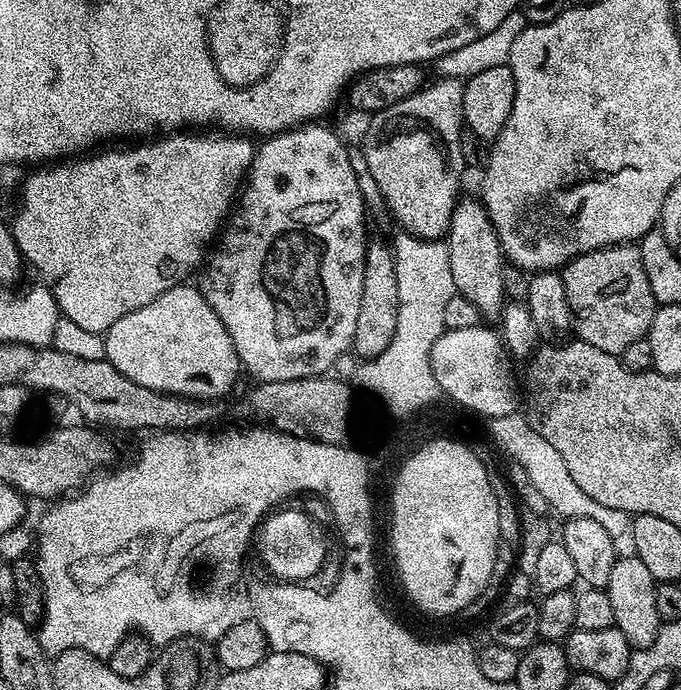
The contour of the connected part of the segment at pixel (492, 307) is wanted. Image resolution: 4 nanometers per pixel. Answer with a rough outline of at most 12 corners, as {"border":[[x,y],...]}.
{"border":[[457,199],[446,243],[457,293],[504,311],[500,239],[479,199]]}

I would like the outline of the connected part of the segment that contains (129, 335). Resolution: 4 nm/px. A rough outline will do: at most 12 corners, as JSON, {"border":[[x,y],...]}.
{"border":[[182,283],[118,318],[105,357],[138,386],[220,398],[242,365]]}

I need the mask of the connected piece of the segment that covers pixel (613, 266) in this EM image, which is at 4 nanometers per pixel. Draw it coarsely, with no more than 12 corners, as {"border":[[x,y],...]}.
{"border":[[635,243],[560,277],[579,339],[619,356],[658,305]]}

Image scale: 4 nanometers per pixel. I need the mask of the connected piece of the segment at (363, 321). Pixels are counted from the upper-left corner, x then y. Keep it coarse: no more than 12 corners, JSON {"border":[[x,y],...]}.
{"border":[[364,246],[352,348],[382,354],[398,320],[393,249]]}

